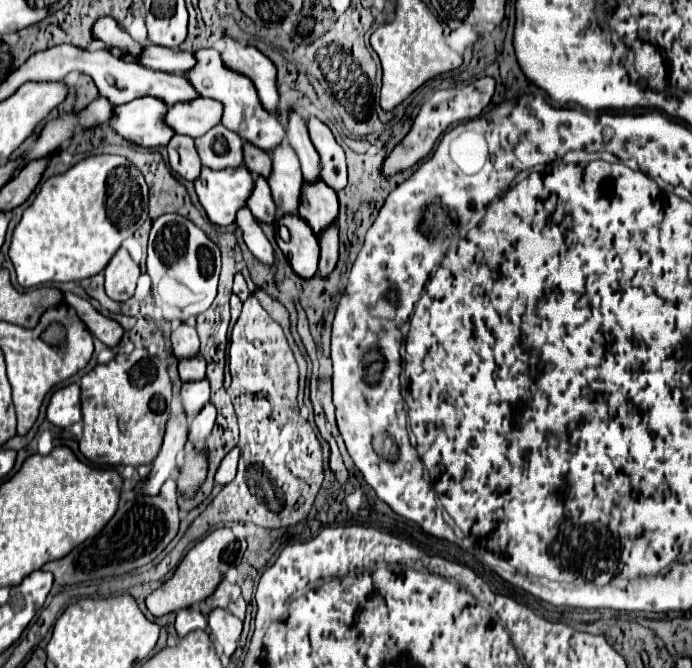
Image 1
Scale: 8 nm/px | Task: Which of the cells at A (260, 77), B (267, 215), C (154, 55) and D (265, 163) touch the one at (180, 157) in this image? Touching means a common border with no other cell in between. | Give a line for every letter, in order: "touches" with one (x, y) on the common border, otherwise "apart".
A: apart
B: apart
C: apart
D: apart

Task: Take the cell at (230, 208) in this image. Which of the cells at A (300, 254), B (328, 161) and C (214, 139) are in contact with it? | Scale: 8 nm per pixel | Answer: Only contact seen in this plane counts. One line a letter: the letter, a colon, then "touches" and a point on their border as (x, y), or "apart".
A: apart
B: apart
C: touches (223, 169)

